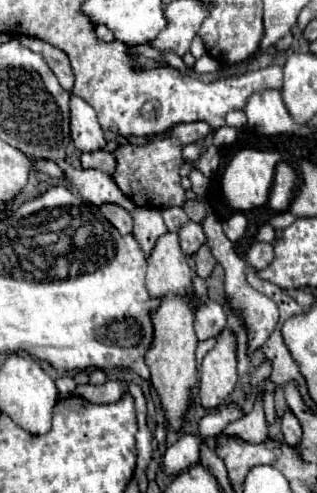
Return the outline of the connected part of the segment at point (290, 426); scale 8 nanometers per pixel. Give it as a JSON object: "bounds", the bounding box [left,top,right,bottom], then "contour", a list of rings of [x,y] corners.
{"bounds":[281,412,301,450],"contour":[[[287,412],[281,418],[281,430],[283,430],[283,436],[285,436],[285,444],[291,446],[293,450],[297,450],[299,442],[301,442],[301,426],[291,412]]]}

